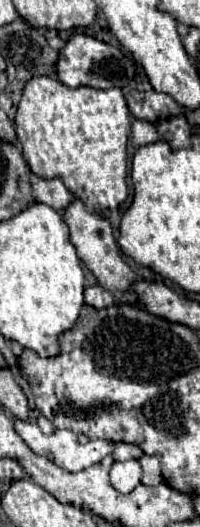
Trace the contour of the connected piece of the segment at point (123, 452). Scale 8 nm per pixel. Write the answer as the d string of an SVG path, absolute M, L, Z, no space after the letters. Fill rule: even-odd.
M117 443L115 451L113 451L113 459L115 461L127 461L127 459L141 459L143 451L137 445L129 445L129 443Z

